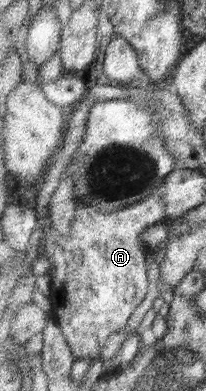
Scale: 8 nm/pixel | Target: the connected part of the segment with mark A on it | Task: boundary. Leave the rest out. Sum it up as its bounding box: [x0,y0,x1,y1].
[40,190,169,360]

